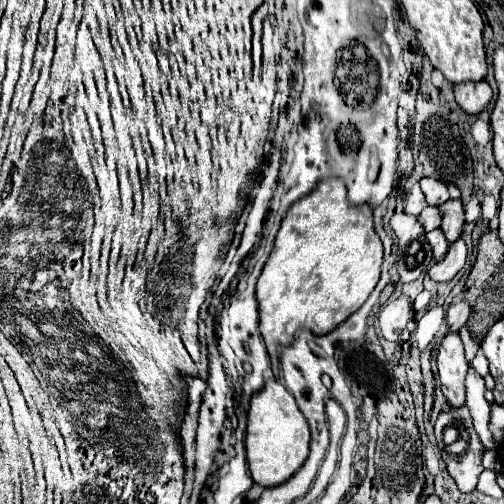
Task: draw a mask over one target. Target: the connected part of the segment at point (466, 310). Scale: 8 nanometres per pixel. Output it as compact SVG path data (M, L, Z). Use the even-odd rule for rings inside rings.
M461 300L457 304L451 304L449 310L447 310L447 328L449 328L449 332L459 332L465 326L469 314L471 314L471 308L469 308L469 304L465 304L465 300Z

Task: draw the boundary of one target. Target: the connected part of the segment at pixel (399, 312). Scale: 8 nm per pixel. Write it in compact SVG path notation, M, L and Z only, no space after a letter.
M399 296L397 300L391 300L381 310L381 316L379 316L379 326L381 326L383 336L395 344L407 342L409 334L411 334L407 324L413 320L413 316L415 316L415 312L413 312L413 306L407 296Z

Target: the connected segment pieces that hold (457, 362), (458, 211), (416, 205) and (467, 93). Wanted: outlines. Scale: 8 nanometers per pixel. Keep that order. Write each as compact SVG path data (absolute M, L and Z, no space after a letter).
M447 334L437 354L439 380L443 396L451 408L461 408L465 404L465 374L467 362L463 354L463 342L459 334Z
M447 200L445 204L439 206L439 210L443 216L443 224L441 224L443 234L447 236L449 242L455 242L461 236L461 232L463 232L461 228L465 224L463 204L461 204L461 200Z
M415 184L415 186L411 188L411 192L409 192L407 200L405 200L405 212L407 212L407 214L417 216L417 214L421 214L421 210L423 210L425 206L427 206L425 196L423 196L423 192L421 192L419 184Z
M485 80L477 84L465 82L455 86L455 100L461 106L461 110L467 114L479 114L491 102L491 98L493 92Z

